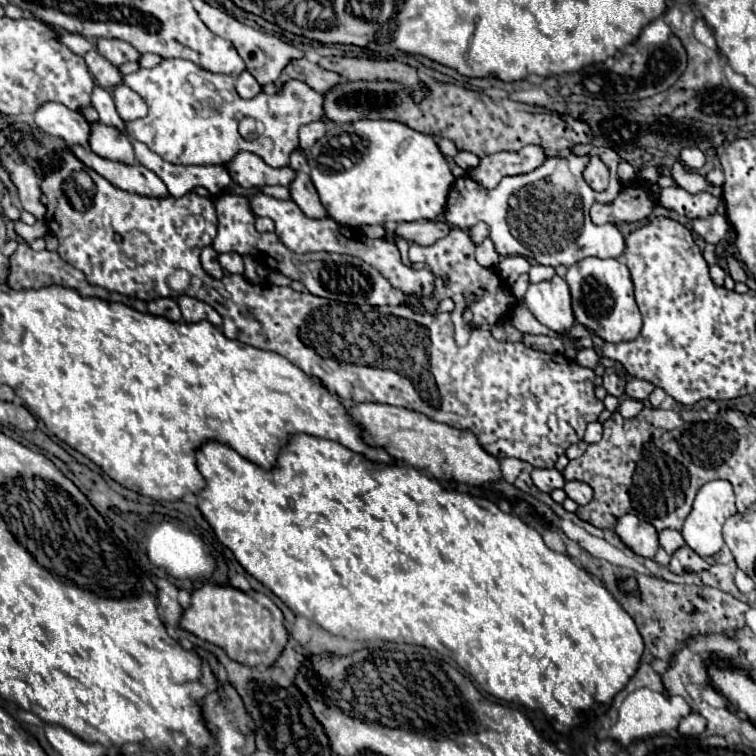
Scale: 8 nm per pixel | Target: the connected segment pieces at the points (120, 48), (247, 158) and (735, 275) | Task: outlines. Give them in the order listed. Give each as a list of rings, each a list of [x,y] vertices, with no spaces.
[[[98,39],[98,51],[102,57],[106,57],[110,63],[118,67],[128,61],[140,61],[142,57],[132,45],[118,39]]]
[[[242,151],[226,163],[230,177],[240,187],[260,187],[260,185],[288,185],[294,179],[294,171],[272,169],[258,155]]]
[[[729,256],[727,257],[727,263],[728,263],[728,271],[729,271],[728,273],[732,277],[732,279],[736,283],[737,282],[745,283],[748,276],[741,262],[739,262],[733,256]]]

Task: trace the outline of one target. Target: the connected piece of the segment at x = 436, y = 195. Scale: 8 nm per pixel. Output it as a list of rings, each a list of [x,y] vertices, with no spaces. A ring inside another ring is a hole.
[[[354,121],[354,123],[328,123],[328,131],[306,153],[310,179],[320,195],[328,215],[340,225],[362,229],[366,225],[404,223],[420,219],[436,219],[444,213],[446,195],[454,175],[430,135],[418,133],[400,125],[398,121]]]

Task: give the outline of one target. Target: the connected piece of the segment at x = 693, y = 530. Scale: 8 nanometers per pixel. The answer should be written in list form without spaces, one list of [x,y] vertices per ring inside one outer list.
[[[710,481],[706,483],[696,499],[694,499],[694,505],[692,505],[692,511],[690,515],[686,517],[684,521],[684,527],[682,527],[682,537],[684,541],[688,543],[690,549],[694,549],[700,557],[712,557],[716,555],[722,547],[724,547],[724,539],[722,539],[722,525],[728,517],[732,517],[736,513],[736,507],[734,507],[734,491],[732,491],[732,485],[728,481]]]

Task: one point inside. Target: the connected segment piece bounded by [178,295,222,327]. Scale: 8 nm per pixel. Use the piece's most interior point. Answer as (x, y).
(193, 310)

